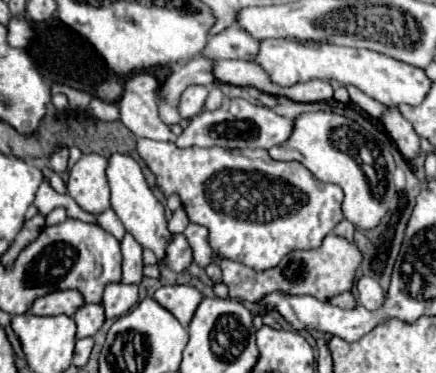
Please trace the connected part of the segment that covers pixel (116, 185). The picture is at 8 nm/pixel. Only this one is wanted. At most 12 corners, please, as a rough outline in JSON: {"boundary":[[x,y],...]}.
{"boundary":[[127,154],[107,158],[111,208],[161,260],[173,234]]}

